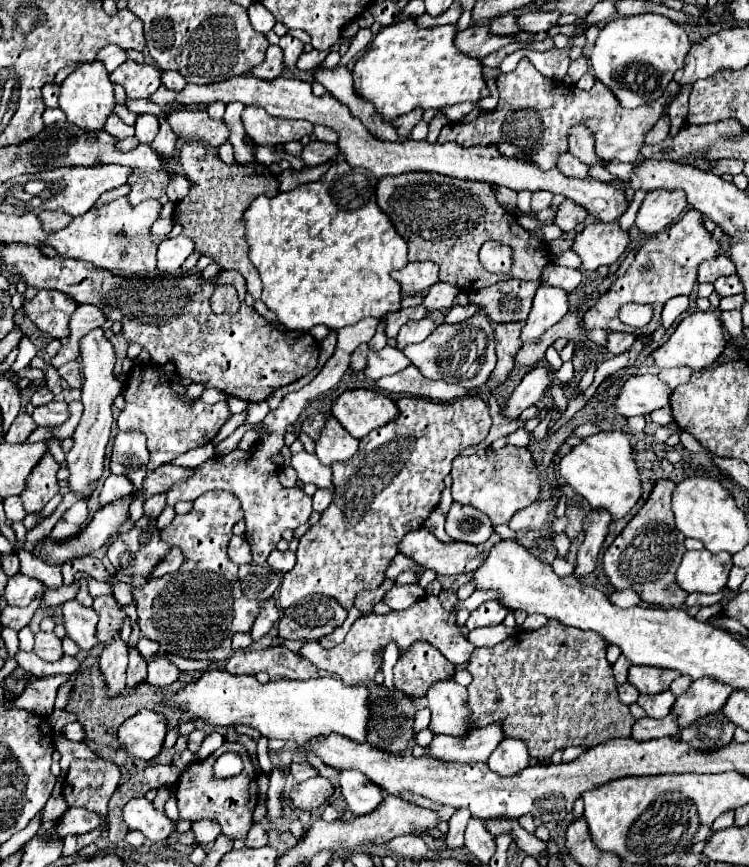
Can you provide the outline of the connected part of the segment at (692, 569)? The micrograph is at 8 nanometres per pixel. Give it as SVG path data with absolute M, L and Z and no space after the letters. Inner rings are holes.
M686 551L682 563L676 571L678 585L688 593L718 593L728 583L728 573L732 569L730 553L710 553L702 551Z

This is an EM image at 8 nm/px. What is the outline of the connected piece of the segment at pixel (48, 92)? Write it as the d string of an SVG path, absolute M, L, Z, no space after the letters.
M48 83L42 89L42 97L46 107L58 107L58 95L60 95L60 87L56 83Z

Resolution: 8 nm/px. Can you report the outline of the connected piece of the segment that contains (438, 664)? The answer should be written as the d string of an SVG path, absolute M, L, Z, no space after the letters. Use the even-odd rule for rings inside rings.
M416 641L412 643L410 649L400 651L398 663L394 665L394 685L404 691L408 697L418 697L424 695L426 689L430 687L430 683L434 683L436 679L446 679L454 675L454 665L448 663L448 659L436 651L436 647L432 647L426 641Z

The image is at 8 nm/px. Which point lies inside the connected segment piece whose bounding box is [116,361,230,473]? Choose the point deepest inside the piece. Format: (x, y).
(171, 428)

